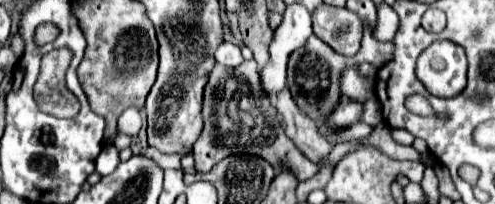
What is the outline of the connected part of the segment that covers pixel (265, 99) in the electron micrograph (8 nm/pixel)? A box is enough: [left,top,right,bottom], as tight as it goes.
[193,61,319,181]

